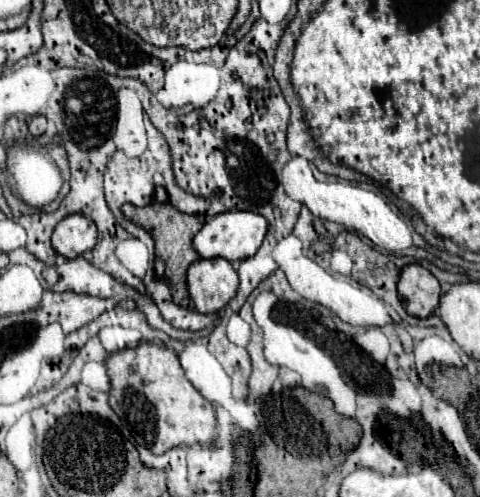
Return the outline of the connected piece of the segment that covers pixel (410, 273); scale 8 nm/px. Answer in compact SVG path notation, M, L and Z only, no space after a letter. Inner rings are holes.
M410 264L400 272L398 294L410 316L428 318L440 302L442 288L424 266Z

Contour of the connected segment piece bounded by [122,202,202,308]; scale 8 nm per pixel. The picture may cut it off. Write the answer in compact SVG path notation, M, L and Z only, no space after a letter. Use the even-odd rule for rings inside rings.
M152 202L146 208L134 208L132 204L124 204L122 214L130 222L134 222L136 226L142 226L154 238L156 258L160 258L166 264L164 276L166 276L168 286L172 290L172 300L174 300L174 304L186 308L190 304L190 296L188 296L188 290L186 290L186 270L188 270L190 264L194 264L200 258L198 252L192 248L192 238L202 228L202 220L198 216L178 212L170 204L158 204L158 202Z

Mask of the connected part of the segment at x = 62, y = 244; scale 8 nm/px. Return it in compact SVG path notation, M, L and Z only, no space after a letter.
M68 216L58 222L52 234L52 248L64 258L76 258L96 244L96 224L86 216Z

